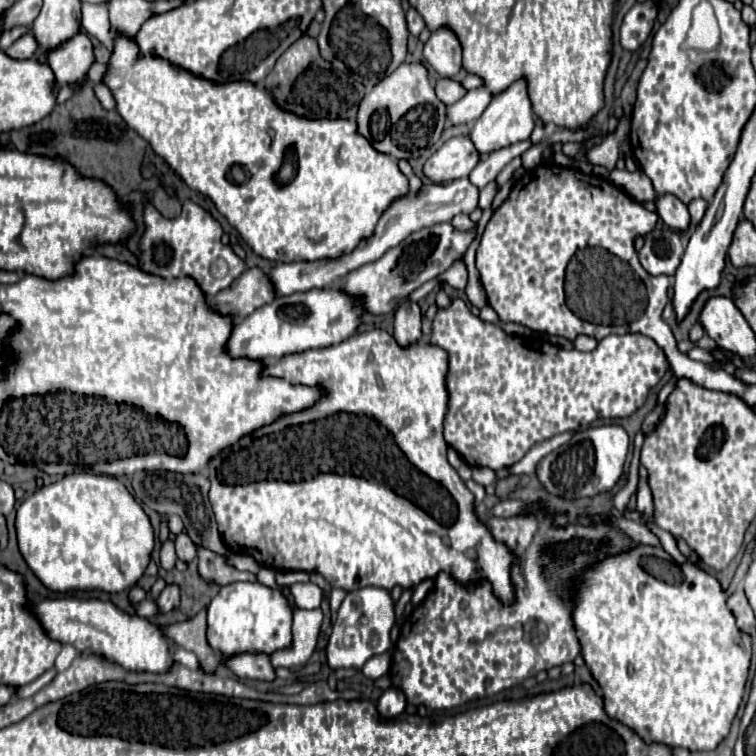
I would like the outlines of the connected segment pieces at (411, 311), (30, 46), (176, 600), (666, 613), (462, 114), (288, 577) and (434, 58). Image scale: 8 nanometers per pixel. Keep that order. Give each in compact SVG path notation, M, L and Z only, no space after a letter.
M402 302L400 308L396 310L394 318L394 338L402 348L408 348L416 342L422 340L422 330L420 330L420 308L414 302Z
M26 34L22 36L20 40L16 40L8 50L4 50L10 58L16 58L16 60L28 60L28 58L34 58L34 52L36 52L36 40L32 34Z
M166 586L160 596L156 598L156 606L160 614L166 614L170 610L174 610L180 604L180 588L178 586Z
M636 544L632 550L620 552L616 556L608 556L588 568L584 568L572 582L572 600L574 600L574 610L572 610L572 624L580 642L580 654L592 674L592 678L598 682L602 688L602 700L604 700L604 710L610 718L622 722L624 726L632 728L640 738L648 742L658 742L664 746L678 746L686 748L690 752L696 750L714 750L730 732L730 724L734 720L734 714L738 706L742 704L744 696L744 684L748 680L748 664L752 658L752 640L748 634L742 634L736 624L732 612L728 612L726 606L726 594L720 588L718 580L704 572L702 568L696 568L694 564L678 564L672 560L662 546L644 546Z
M470 90L464 94L464 98L454 102L452 106L446 106L446 120L452 126L472 124L480 118L480 114L490 104L490 100L492 96L488 90Z
M278 572L276 582L280 586L290 586L296 582L308 582L308 574L306 572Z
M440 28L424 44L424 58L442 78L454 78L462 68L460 42L448 28Z

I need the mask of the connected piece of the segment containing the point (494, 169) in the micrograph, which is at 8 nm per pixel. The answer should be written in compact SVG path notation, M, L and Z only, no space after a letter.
M526 140L526 142L518 142L518 144L514 144L514 146L508 146L508 148L502 148L502 150L498 150L498 152L492 152L492 154L488 154L488 156L482 156L480 158L480 162L476 164L476 168L470 172L470 182L474 184L474 186L478 186L478 188L484 188L486 184L490 184L490 182L494 182L494 178L496 178L496 174L510 162L510 160L514 160L516 156L520 156L524 150L528 150L532 144L530 144L530 140Z

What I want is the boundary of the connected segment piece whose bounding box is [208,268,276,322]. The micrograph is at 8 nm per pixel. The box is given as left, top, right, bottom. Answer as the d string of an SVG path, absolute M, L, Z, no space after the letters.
M252 268L236 278L232 286L210 298L208 306L214 312L240 322L244 316L250 316L256 308L272 302L274 298L276 296L272 292L272 284L264 280L264 272L260 268Z

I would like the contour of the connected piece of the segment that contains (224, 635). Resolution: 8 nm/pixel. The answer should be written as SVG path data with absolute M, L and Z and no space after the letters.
M232 582L220 588L208 606L208 644L222 656L266 654L292 646L292 606L280 590L258 582Z

